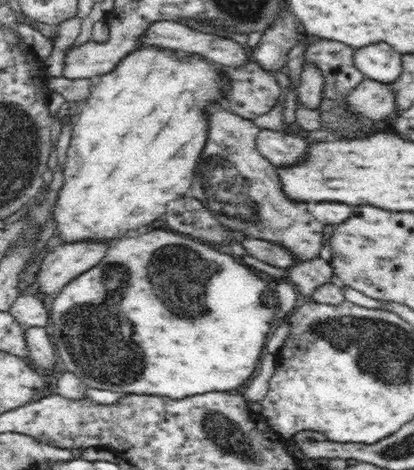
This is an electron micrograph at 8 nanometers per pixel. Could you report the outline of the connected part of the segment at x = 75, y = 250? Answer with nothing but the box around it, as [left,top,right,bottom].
[36,241,114,300]

